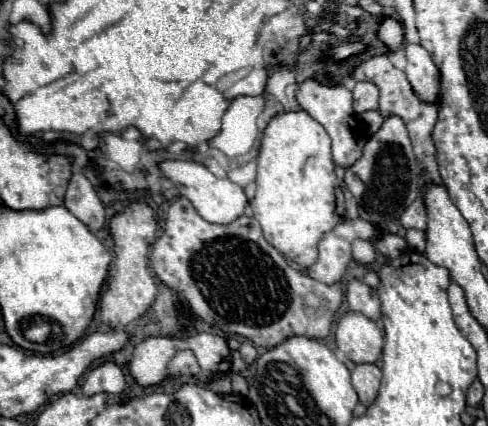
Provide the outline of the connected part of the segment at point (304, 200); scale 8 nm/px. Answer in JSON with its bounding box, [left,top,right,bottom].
[251,112,343,268]

